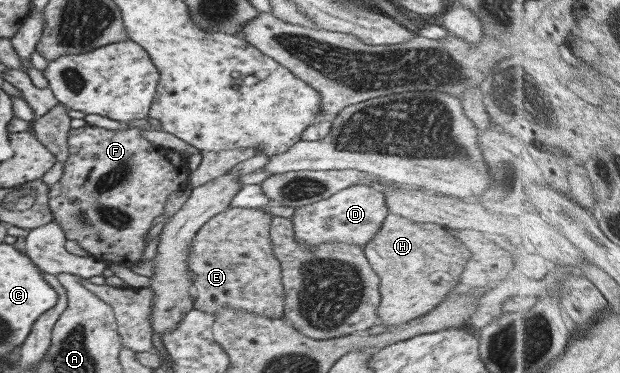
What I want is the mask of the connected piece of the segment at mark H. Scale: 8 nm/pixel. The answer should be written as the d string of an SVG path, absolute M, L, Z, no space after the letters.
M388 214L384 224L371 241L364 246L363 252L372 269L379 277L381 303L378 321L386 327L407 324L416 317L424 316L438 308L447 294L460 284L460 273L464 263L470 259L470 251L456 239L444 226L435 223L422 223L396 214Z

